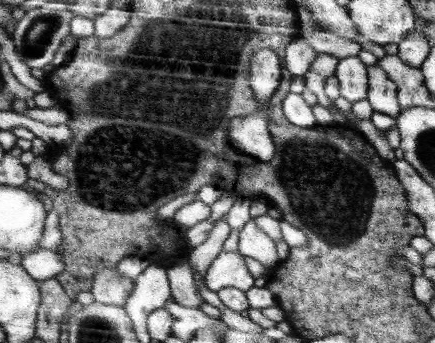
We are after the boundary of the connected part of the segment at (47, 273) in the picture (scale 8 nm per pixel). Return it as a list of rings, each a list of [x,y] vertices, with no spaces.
[[[35,249],[29,255],[23,255],[20,266],[35,281],[57,279],[59,273],[65,271],[65,262],[56,252],[47,249]]]

